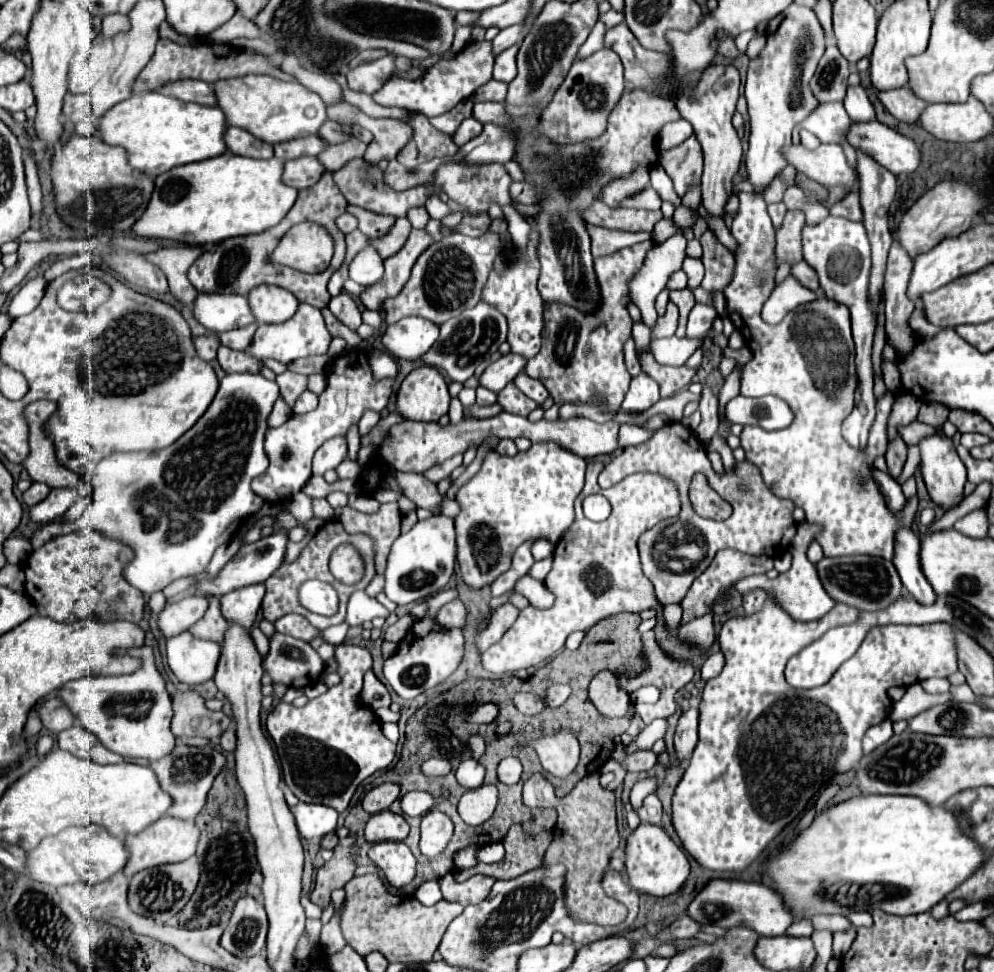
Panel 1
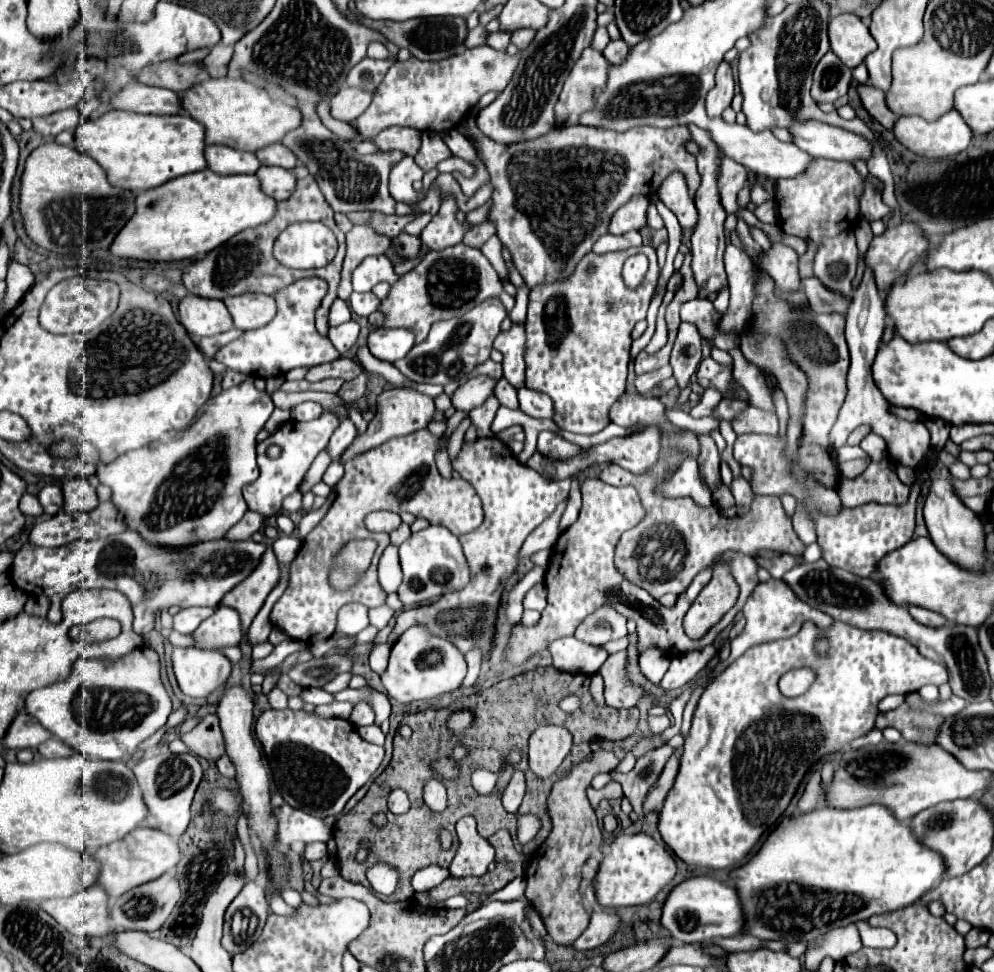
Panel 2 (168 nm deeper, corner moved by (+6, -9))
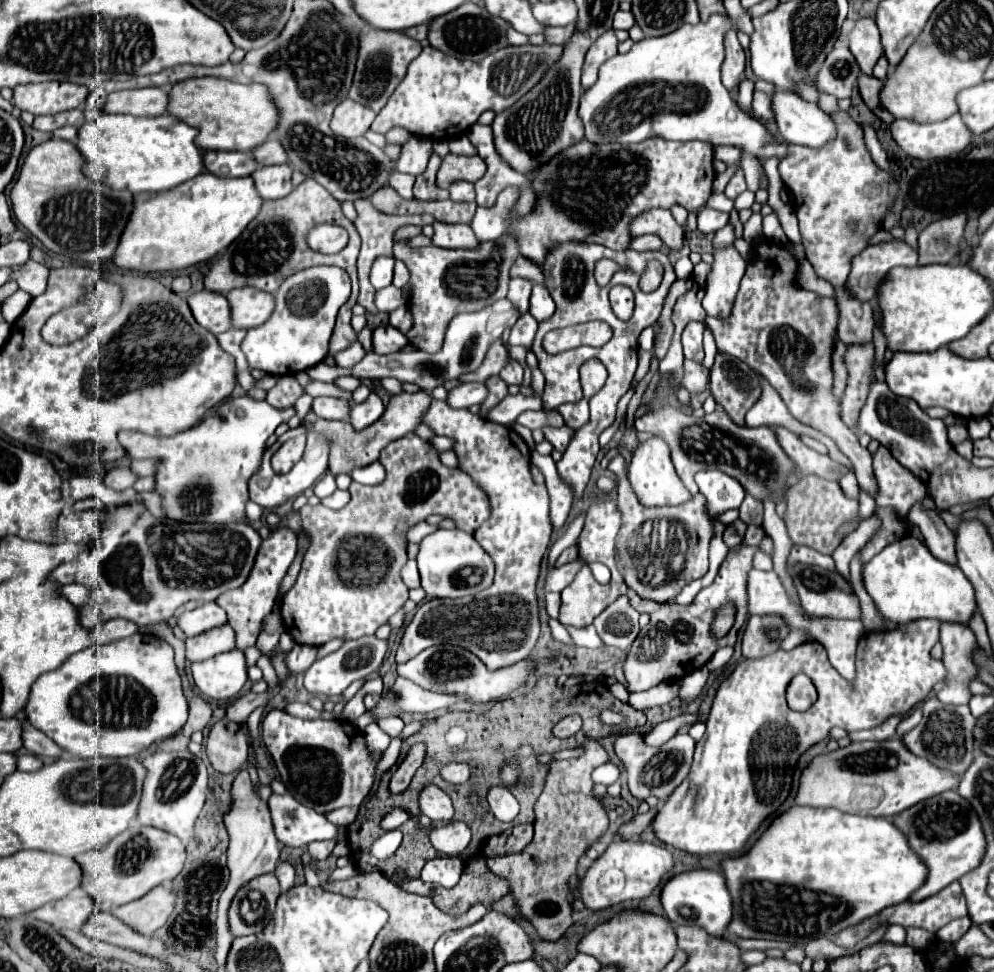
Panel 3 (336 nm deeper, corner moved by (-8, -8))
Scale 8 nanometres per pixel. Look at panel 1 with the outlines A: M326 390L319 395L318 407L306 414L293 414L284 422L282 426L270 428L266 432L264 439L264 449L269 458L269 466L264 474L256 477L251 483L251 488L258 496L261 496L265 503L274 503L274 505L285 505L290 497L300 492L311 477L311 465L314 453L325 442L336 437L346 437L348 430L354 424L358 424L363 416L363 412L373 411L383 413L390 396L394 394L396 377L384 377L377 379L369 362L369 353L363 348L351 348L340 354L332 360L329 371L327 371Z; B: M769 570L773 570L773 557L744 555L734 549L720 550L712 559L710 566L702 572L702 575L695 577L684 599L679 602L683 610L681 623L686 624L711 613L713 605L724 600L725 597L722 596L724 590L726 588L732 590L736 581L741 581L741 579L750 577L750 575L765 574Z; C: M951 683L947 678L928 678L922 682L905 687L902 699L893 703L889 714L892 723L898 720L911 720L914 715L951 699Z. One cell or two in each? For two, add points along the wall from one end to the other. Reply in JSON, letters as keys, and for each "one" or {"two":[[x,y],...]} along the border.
{"A":"one","B":"one","C":{"two":[[919,683],[927,692],[948,693]]}}

